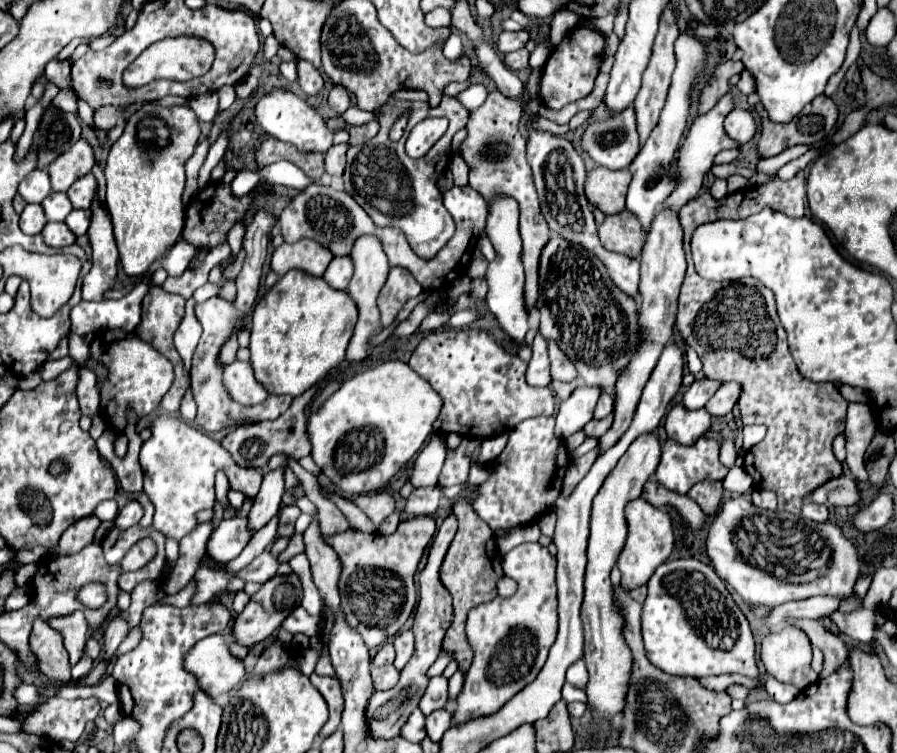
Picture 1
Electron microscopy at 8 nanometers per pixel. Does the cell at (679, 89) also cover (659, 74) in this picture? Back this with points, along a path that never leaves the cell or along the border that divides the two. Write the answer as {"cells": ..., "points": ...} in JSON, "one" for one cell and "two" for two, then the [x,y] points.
{"cells":"two","points":[[642,146],[645,144],[645,139],[648,139],[653,127],[656,127],[664,107],[675,68],[674,42],[681,33]]}

